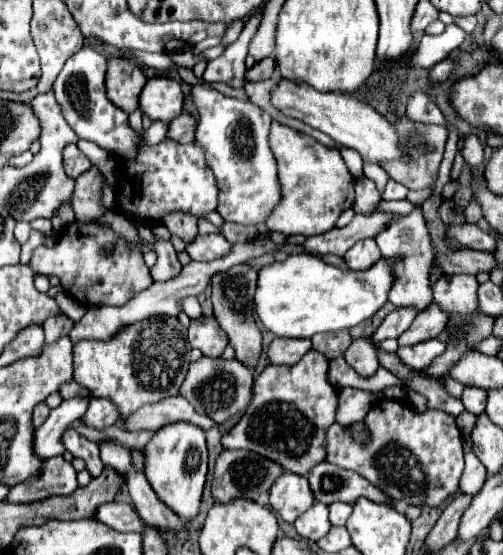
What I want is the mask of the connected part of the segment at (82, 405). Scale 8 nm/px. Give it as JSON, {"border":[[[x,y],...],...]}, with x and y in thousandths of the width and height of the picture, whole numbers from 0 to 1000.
{"border":[[[149,714],[137,721],[125,721],[113,735],[101,739],[97,753],[89,757],[85,768],[74,771],[74,818],[85,825],[117,822],[129,814],[125,782],[137,775],[145,760],[153,760],[177,732],[173,714]]]}

